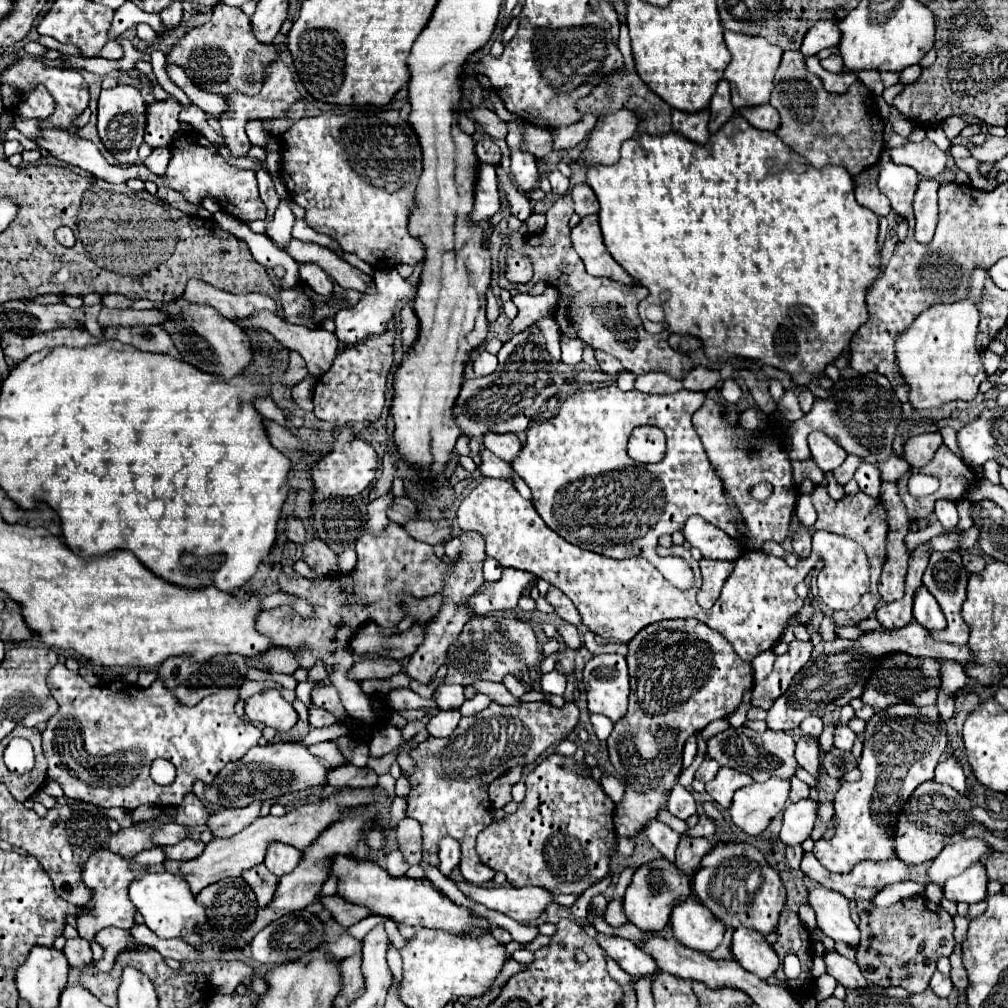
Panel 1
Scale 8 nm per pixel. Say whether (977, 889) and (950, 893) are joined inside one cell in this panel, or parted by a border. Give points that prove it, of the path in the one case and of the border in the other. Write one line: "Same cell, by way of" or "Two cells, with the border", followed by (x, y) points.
Same cell, by way of (964, 896)

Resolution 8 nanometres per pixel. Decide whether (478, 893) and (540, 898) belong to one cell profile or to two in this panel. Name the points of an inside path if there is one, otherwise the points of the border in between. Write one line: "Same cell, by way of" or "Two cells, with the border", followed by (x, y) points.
Same cell, by way of (509, 897)

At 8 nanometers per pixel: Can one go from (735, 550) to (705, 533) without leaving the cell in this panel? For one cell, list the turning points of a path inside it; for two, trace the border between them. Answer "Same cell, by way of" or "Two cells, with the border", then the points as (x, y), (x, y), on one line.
Same cell, by way of (714, 532)

